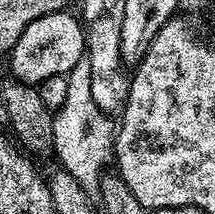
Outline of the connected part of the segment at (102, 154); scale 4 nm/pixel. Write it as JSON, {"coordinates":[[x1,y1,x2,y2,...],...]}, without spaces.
{"coordinates":[[81,59,67,73,69,91,66,101,60,109,55,110,52,118,54,127,54,157,59,168,65,169,83,189,96,191,100,188,102,174,113,164,116,152,116,129,114,121,107,113,103,113,94,103,94,94,90,92,90,63]]}

